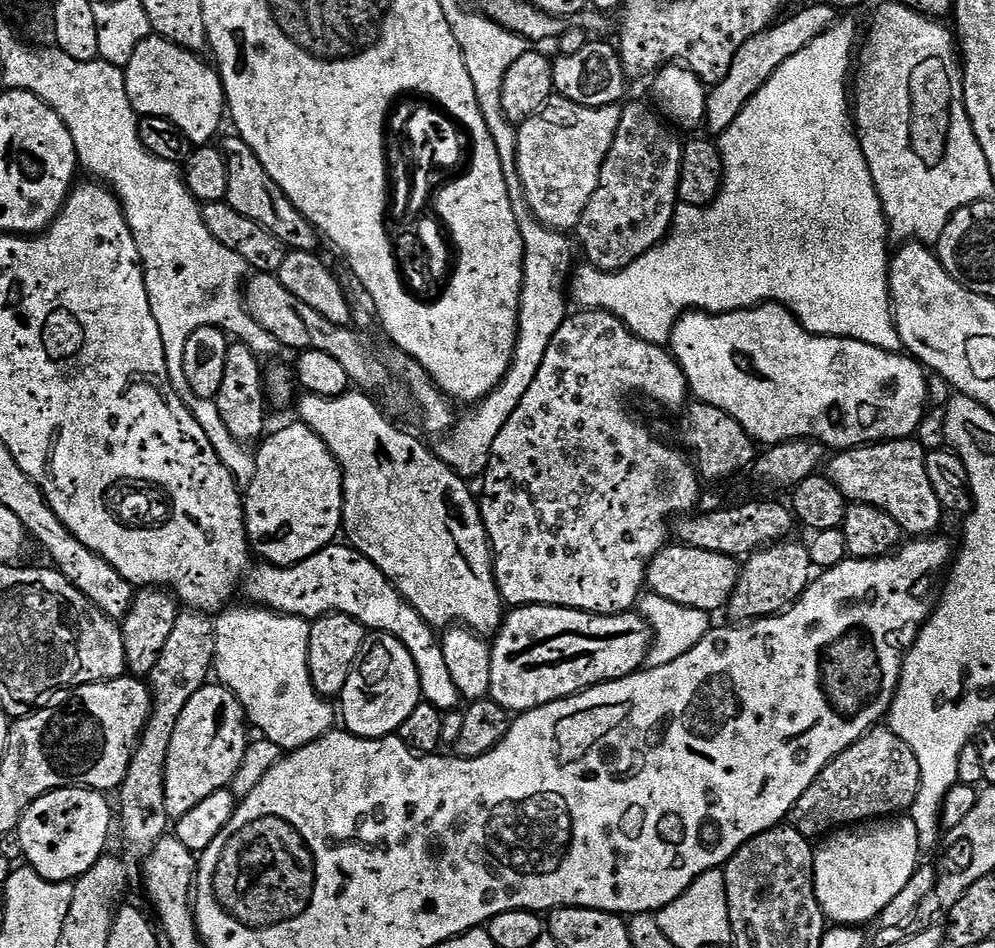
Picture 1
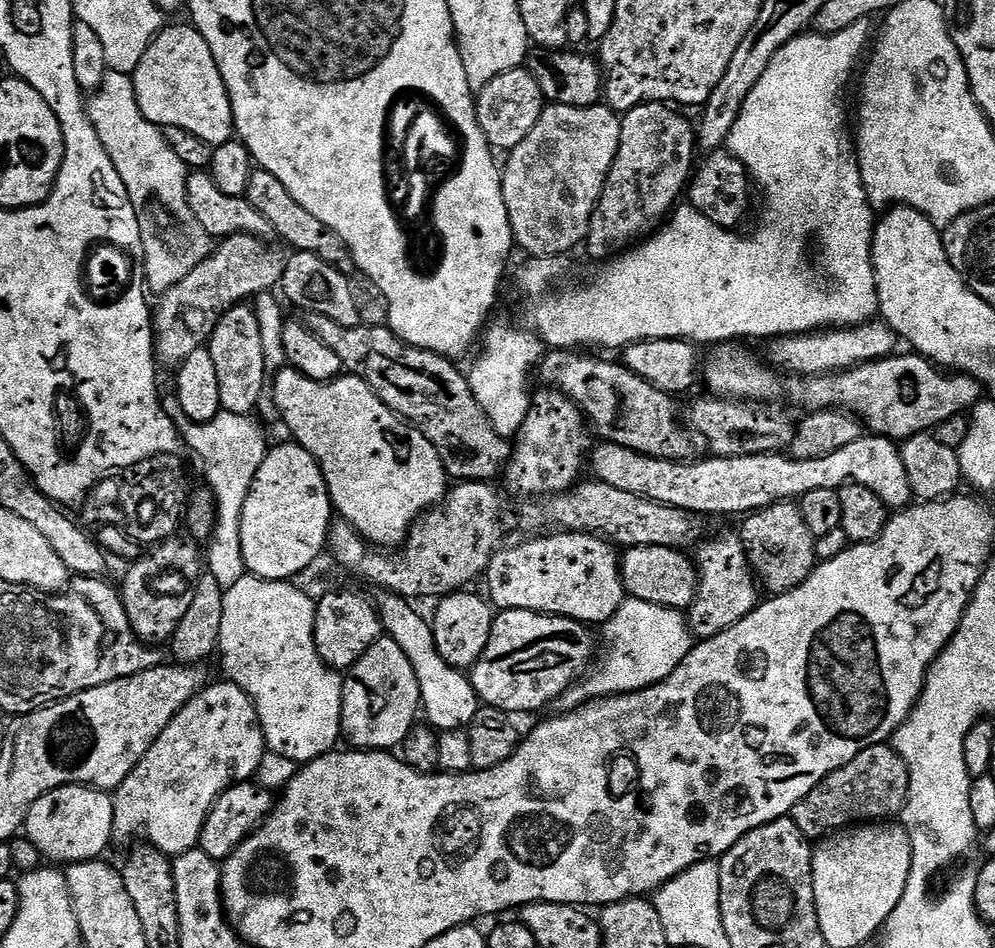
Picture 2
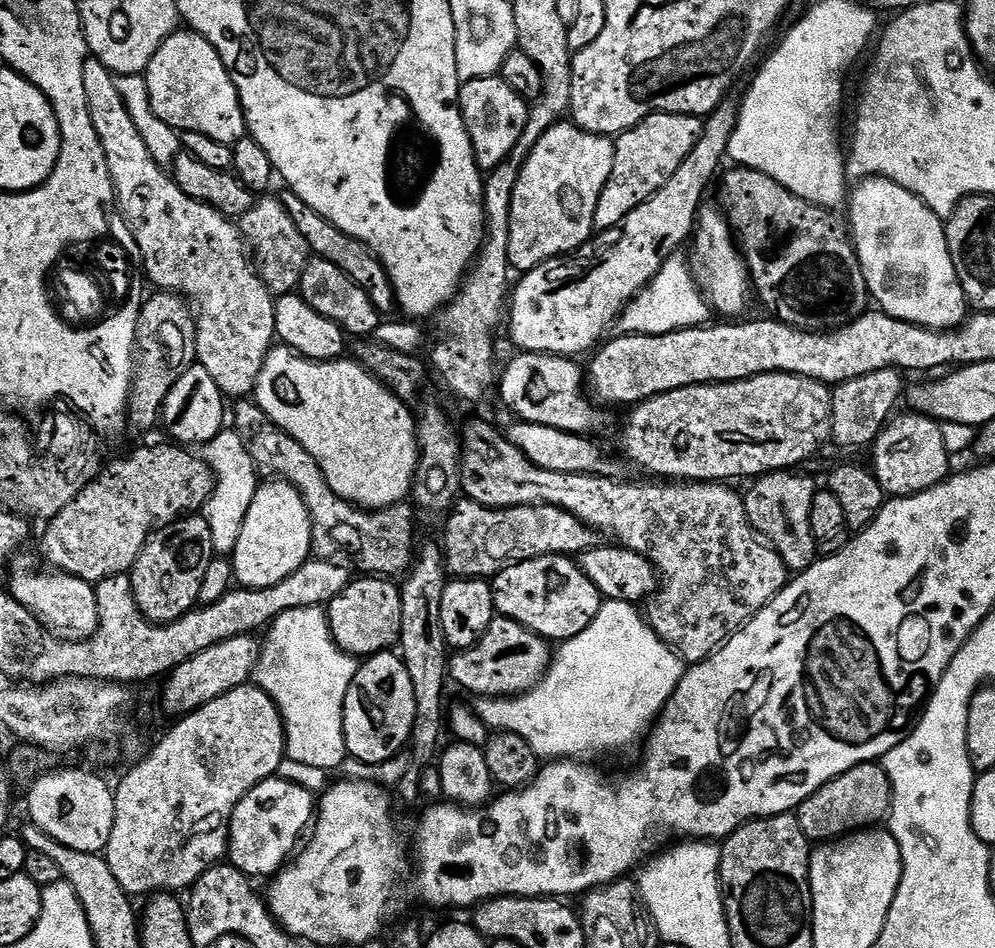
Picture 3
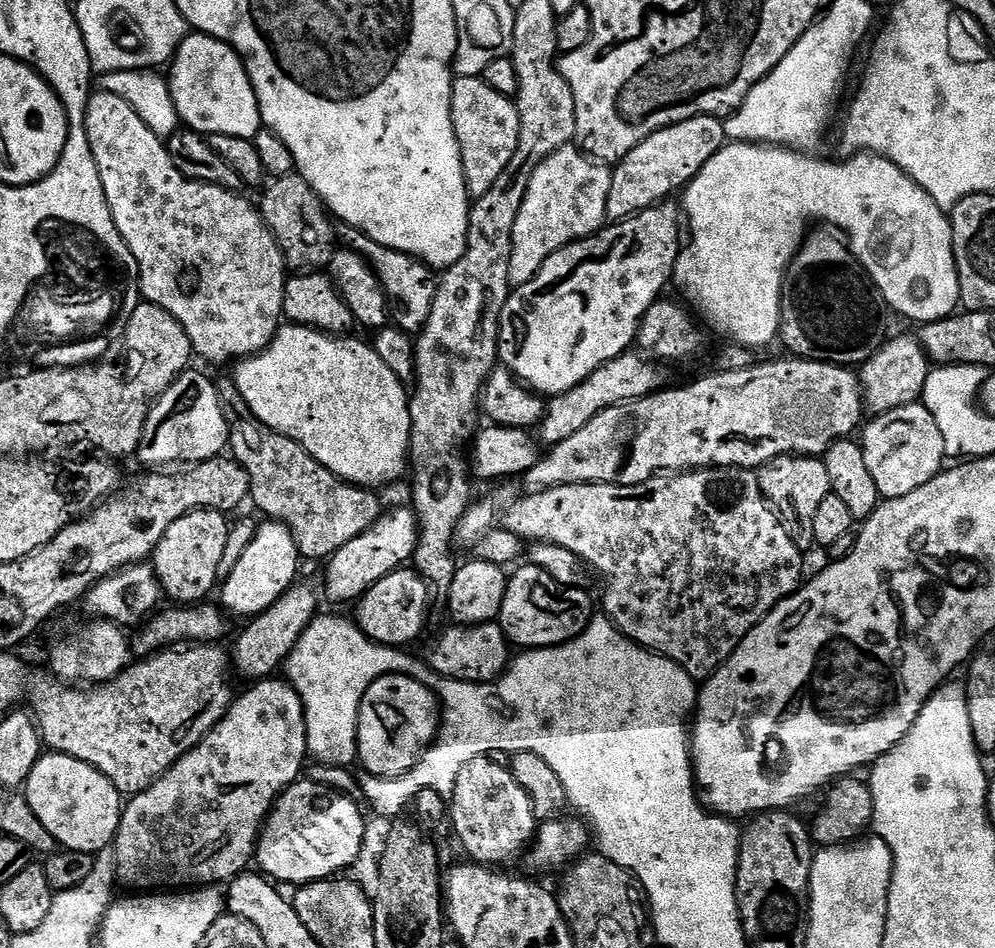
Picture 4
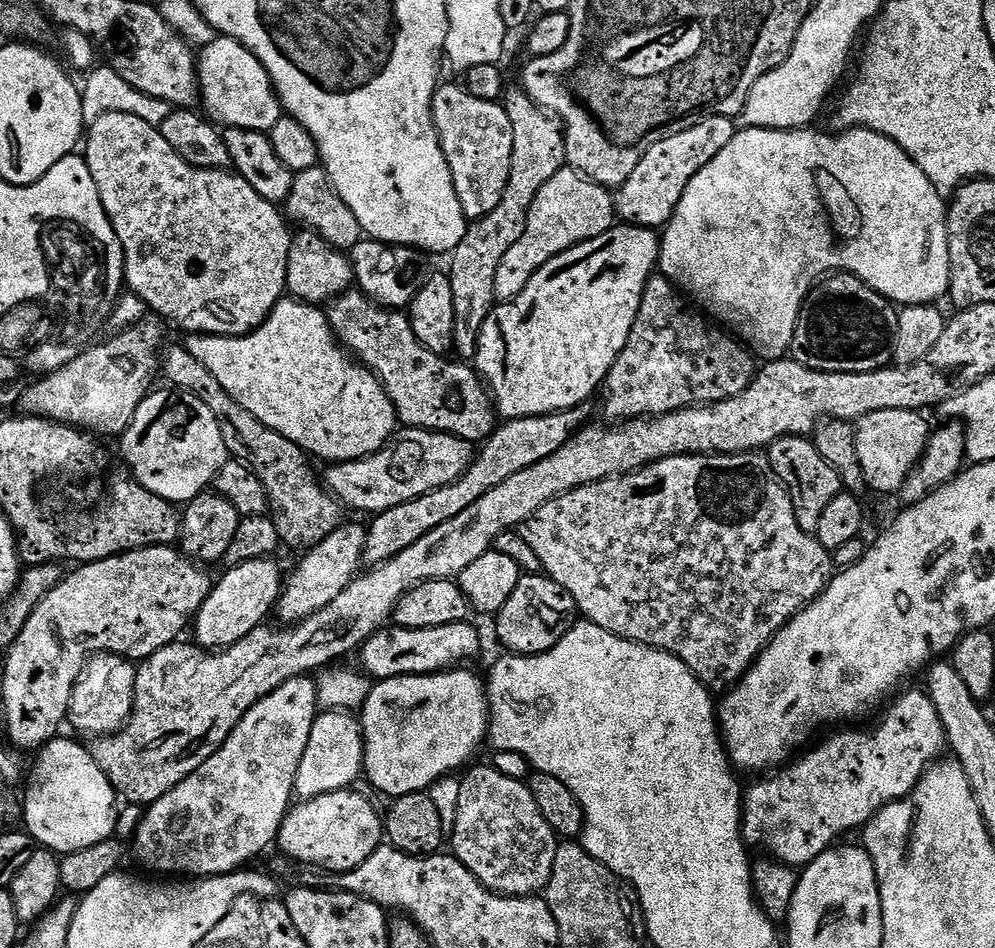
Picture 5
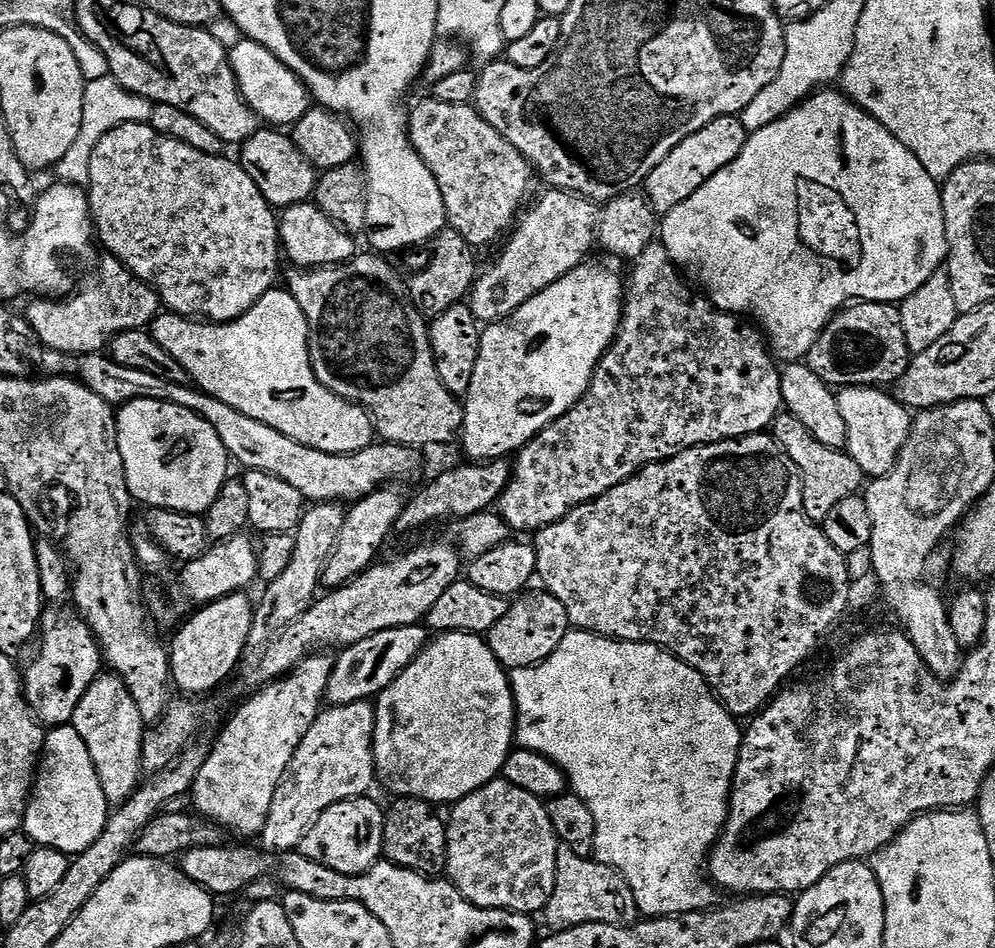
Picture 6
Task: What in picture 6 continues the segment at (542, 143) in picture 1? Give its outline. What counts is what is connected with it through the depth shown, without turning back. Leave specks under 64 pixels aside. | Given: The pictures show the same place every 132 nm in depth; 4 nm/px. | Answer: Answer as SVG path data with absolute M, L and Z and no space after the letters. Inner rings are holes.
M548 190L545 193L528 213L523 213L524 221L522 216L488 273L485 276L483 273L472 285L470 307L477 320L505 320L522 302L534 298L534 294L546 290L546 286L589 259L588 251L598 240L597 205L575 192Z

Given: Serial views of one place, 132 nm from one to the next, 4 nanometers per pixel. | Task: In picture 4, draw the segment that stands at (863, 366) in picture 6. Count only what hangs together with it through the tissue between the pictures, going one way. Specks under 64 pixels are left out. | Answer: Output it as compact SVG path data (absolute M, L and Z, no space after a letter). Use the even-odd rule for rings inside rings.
M831 231L814 232L800 245L784 275L779 339L796 358L862 366L889 339L890 309L847 243Z

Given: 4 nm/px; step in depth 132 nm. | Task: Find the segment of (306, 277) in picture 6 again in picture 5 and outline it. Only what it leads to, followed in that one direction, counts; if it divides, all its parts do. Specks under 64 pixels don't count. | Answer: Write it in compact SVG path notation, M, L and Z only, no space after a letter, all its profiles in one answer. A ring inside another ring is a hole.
M349 290L345 292L343 296L337 296L335 300L331 301L330 307L326 312L326 319L330 327L332 327L332 334L336 337L337 341L339 341L339 343L343 345L343 347L347 349L347 351L351 353L359 363L363 364L365 368L369 368L369 370L380 379L380 384L386 390L386 394L394 406L396 419L401 425L403 425L403 427L425 428L431 432L445 432L451 436L457 436L463 440L470 440L473 442L483 442L496 431L498 427L498 413L492 403L489 389L486 387L480 373L476 371L471 363L456 362L460 364L451 364L451 362L448 361L448 358L434 354L430 350L426 350L426 346L422 346L422 342L418 342L418 334L414 334L412 323L408 321L407 315L405 315L403 311L382 308L380 305L375 304L369 296L364 295L363 292L359 290Z

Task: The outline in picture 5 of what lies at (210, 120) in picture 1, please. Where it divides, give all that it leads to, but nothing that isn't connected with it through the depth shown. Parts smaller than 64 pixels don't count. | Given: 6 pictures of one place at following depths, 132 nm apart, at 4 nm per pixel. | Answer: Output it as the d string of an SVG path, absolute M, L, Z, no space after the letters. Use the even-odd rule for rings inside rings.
M217 35L214 42L199 49L196 72L200 75L200 100L203 111L224 128L245 128L267 133L282 115L280 99L272 88L262 62L234 38Z

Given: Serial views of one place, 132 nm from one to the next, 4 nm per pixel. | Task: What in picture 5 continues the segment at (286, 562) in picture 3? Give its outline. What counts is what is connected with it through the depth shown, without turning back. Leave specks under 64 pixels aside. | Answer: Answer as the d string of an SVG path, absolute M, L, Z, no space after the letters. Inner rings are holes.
M265 558L246 561L227 569L221 580L212 585L212 593L204 600L204 605L196 613L194 629L195 643L201 648L219 650L238 643L246 634L261 627L268 616L268 611L277 607L282 591L282 576L275 559Z

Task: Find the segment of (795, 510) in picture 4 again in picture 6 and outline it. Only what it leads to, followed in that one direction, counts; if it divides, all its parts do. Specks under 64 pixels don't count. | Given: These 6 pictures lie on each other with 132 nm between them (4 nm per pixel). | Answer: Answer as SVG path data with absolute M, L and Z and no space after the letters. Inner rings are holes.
M787 414L777 415L770 435L794 462L794 466L798 466L802 482L802 506L809 520L822 522L837 502L842 502L842 498L857 495L865 487L866 477L858 462L854 462L854 458L850 458L847 451L822 446L822 442L818 442L818 438L814 438L814 434L810 434L810 430L806 430L806 426L798 422L798 418Z

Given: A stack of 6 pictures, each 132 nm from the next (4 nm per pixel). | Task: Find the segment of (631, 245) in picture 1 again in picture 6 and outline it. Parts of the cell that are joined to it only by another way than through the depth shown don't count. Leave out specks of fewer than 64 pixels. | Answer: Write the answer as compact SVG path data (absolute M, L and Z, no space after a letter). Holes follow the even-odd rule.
M723 116L678 142L678 146L674 146L674 150L670 150L670 154L666 154L666 158L658 162L658 166L654 166L642 185L646 199L657 217L664 217L667 212L674 210L674 206L686 202L686 198L690 198L703 184L710 182L710 178L718 174L718 170L730 166L730 162L734 162L734 158L742 154L742 146L746 146L749 135L739 116Z

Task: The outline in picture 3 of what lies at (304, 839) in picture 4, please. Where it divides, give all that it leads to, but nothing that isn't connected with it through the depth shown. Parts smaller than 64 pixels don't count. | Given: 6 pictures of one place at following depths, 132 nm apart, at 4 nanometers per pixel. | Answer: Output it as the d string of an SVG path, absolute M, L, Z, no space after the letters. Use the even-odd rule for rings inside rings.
M278 774L269 780L258 782L258 786L254 786L254 790L247 792L242 802L238 802L238 806L234 806L234 814L228 819L227 863L233 864L239 872L250 878L275 876L285 864L293 859L294 853L301 847L300 839L303 836L305 839L306 833L313 827L317 811L318 804L313 793L308 792L302 786L294 786L294 782L286 782Z

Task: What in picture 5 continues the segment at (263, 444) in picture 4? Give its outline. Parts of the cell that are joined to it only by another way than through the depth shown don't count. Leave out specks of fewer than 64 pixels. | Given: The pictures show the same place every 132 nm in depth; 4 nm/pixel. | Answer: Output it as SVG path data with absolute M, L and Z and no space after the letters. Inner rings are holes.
M180 346L166 352L162 356L162 376L169 381L165 381L177 389L194 394L194 398L210 406L218 422L218 430L222 430L229 457L246 462L252 473L262 482L268 495L268 512L281 541L292 548L307 550L334 534L334 530L342 523L342 505L318 479L318 472L308 465L308 453L282 434L258 422L258 418L254 418L250 410L238 406L238 402L234 402L230 394L226 394L218 378L214 378L214 374L210 374L206 366L199 364L188 353L187 347Z

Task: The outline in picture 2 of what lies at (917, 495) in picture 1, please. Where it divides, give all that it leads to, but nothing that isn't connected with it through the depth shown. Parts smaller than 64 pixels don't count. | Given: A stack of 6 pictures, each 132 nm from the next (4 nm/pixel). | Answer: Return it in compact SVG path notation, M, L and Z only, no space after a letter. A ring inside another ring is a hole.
M875 434L861 435L859 440L850 442L850 446L842 446L842 450L834 450L834 454L826 454L826 458L806 458L805 460L795 460L790 454L761 454L759 456L714 456L709 455L708 460L699 460L693 458L687 462L683 460L659 460L653 456L643 456L641 452L635 452L629 448L623 448L617 444L600 442L591 449L590 452L590 472L591 475L603 482L606 486L614 486L614 490L626 490L626 494L638 494L647 500L653 500L659 504L666 506L674 506L682 510L690 510L691 512L699 512L705 517L711 516L737 516L743 517L745 514L760 511L761 508L768 508L772 504L782 504L785 502L799 501L800 497L810 494L810 490L838 490L843 484L857 484L858 486L866 486L870 490L874 490L874 494L878 494L878 498L882 498L882 502L886 502L886 506L890 510L903 510L913 503L914 497L912 487L910 486L910 478L906 478L906 466L902 466L902 454L900 453L900 444L895 440L888 439L887 436L878 436Z

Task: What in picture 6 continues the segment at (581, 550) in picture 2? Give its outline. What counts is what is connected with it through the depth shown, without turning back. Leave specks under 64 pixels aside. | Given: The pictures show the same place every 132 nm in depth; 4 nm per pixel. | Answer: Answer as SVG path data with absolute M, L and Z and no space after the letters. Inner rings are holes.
M546 590L532 591L515 597L509 603L506 614L502 614L499 622L486 634L494 658L498 658L498 662L508 670L541 664L554 654L554 650L558 650L562 638L570 631L566 606L562 606L562 602Z

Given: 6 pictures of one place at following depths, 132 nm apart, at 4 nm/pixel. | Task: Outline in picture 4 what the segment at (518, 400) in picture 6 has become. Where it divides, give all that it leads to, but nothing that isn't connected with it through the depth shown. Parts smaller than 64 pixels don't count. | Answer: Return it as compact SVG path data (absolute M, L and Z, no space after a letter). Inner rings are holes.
M661 202L655 204L653 208L647 208L641 212L637 212L635 216L630 216L626 220L609 223L607 226L601 228L595 236L587 236L584 240L578 240L575 244L567 244L562 250L550 254L550 258L546 258L546 262L540 267L534 279L519 285L509 295L508 301L504 304L504 309L500 315L500 339L496 341L499 363L503 367L510 369L521 384L531 388L533 392L545 398L561 396L566 390L578 386L586 377L594 374L594 370L598 370L598 366L602 366L606 362L618 358L623 352L627 352L633 347L634 341L637 339L640 331L640 319L644 317L646 310L650 310L652 304L661 299L663 292L660 291L667 284L671 285L673 283L672 271L676 268L676 260L680 257L681 247L681 209L677 205L675 208L672 202Z

